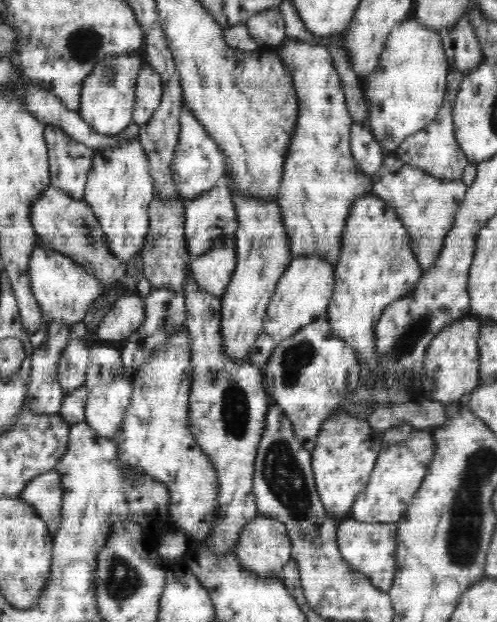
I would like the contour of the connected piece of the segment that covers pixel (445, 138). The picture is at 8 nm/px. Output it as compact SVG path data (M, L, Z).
M455 66L449 68L446 78L446 95L436 119L423 127L421 131L407 137L406 141L403 141L403 144L396 149L397 157L403 160L403 163L421 168L435 178L443 178L443 180L449 181L461 180L468 161L466 154L455 138L454 105L464 77L464 74Z

